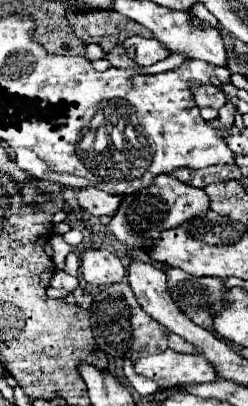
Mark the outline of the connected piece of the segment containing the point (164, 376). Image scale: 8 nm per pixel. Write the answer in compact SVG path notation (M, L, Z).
M174 350L140 358L136 360L134 370L146 378L152 378L160 388L218 380L218 370L204 356L180 354Z

